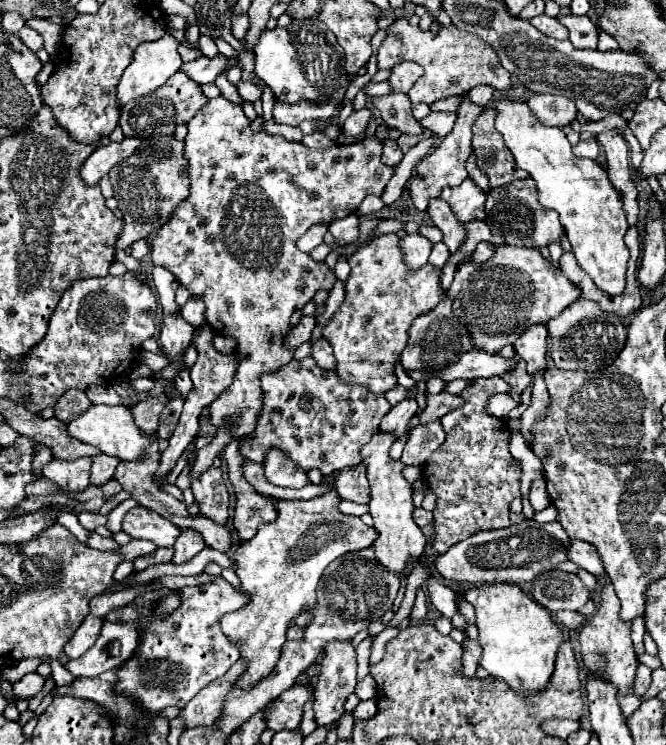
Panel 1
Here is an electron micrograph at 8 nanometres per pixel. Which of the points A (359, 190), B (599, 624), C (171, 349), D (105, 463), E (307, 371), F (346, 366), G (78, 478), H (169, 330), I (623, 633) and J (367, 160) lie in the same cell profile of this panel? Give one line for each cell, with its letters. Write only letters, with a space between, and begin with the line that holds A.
A J
B I
C H
D
E
F
G

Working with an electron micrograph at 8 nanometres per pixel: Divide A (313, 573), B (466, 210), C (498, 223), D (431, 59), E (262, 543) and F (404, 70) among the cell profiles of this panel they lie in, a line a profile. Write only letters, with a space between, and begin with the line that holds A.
A E
B
C
D
F

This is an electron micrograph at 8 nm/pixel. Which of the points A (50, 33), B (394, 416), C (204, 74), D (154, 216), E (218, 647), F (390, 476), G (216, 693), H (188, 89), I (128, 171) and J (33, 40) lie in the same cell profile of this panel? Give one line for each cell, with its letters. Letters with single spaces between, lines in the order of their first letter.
A
B
C
D I
E
F
G
H
J

